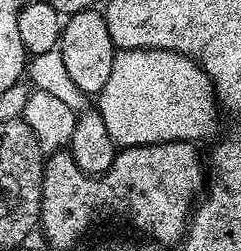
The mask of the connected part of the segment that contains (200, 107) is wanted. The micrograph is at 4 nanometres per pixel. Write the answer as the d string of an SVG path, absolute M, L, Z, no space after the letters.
M153 48L141 49L119 49L113 55L107 78L104 81L101 92L96 96L96 109L104 120L105 128L109 132L109 136L114 141L115 147L125 148L127 146L151 146L152 144L160 144L161 142L194 142L198 138L206 138L218 126L218 114L220 115L220 107L218 99L214 97L214 86L210 83L210 77L207 76L198 63L193 62L188 56L177 54L174 50L155 50Z

